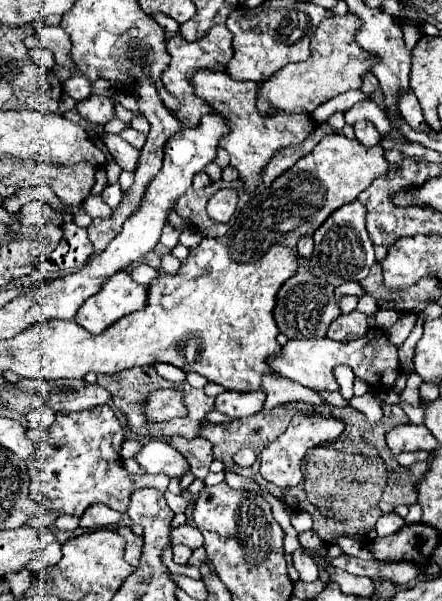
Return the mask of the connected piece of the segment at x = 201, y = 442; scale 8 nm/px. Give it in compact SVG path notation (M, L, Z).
M172 436L170 444L182 452L186 456L186 460L190 462L190 468L192 468L192 474L200 480L204 480L210 472L210 464L212 464L212 444L206 440L206 438L192 438L192 440L186 440L182 436Z

